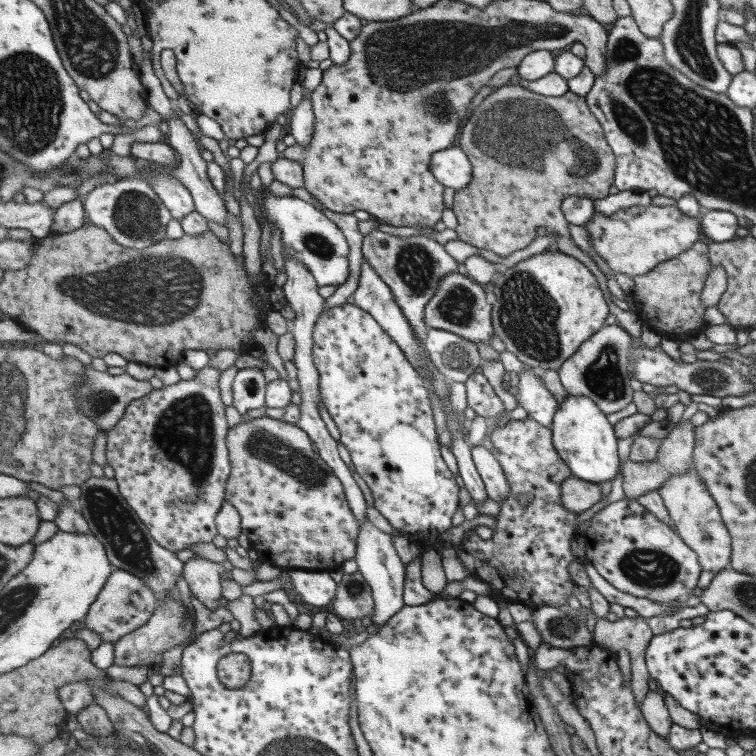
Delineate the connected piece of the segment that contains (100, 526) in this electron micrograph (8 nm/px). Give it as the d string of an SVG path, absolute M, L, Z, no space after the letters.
M92 476L80 487L81 495L78 503L82 514L90 524L90 529L99 542L107 548L110 564L115 569L125 570L131 575L139 576L153 592L157 600L169 598L176 590L179 578L184 576L184 564L174 552L161 546L142 518L131 508L122 496L116 478Z

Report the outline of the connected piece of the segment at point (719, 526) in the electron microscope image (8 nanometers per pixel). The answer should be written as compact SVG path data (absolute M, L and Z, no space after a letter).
M688 464L686 472L674 474L662 482L656 489L664 508L671 518L671 527L675 534L695 552L697 563L703 572L717 573L730 564L730 536L720 518L716 503L705 489L704 482L697 475L696 469Z

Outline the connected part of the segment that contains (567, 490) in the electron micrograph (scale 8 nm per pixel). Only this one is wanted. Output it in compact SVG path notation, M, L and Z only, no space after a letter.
M571 476L562 485L562 506L567 510L581 514L601 501L601 488L598 485Z

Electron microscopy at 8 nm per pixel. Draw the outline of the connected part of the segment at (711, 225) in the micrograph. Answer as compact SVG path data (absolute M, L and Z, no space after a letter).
M702 211L698 226L701 234L711 242L725 242L733 239L738 225L735 215L725 211Z

